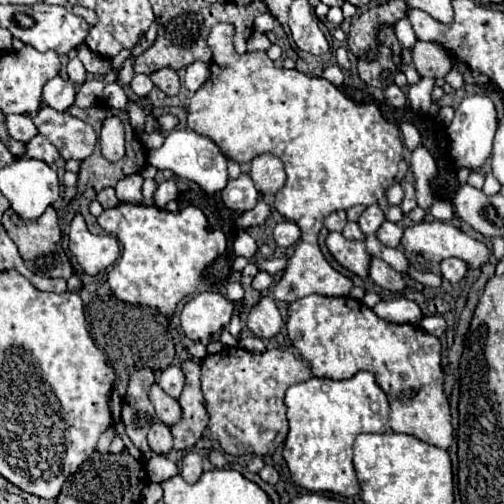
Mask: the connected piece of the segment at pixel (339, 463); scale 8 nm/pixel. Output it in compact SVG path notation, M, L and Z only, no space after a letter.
M359 371L351 379L333 381L311 377L287 389L285 395L289 433L283 457L291 479L307 491L333 493L341 497L357 495L359 483L353 469L353 443L361 433L385 433L389 401L377 385L373 373Z

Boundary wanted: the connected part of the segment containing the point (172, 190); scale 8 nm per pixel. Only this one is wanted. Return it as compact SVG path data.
M171 179L169 181L161 181L159 189L155 191L155 205L163 207L165 203L177 199L177 195L179 195L179 189L177 189L175 181L171 181Z

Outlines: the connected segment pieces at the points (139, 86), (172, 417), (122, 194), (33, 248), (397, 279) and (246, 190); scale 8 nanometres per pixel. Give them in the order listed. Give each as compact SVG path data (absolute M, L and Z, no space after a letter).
M135 75L133 81L131 81L131 91L139 97L145 97L149 95L149 91L153 89L153 81L147 77L147 75Z
M159 385L151 387L149 399L151 399L153 407L155 407L157 419L161 423L165 423L167 427L173 427L181 419L181 405L179 405L179 401L173 399L173 397L169 397Z
M139 173L121 179L115 187L119 201L121 203L141 203L141 185L143 185L143 177Z
M49 207L39 219L35 221L25 221L21 219L13 209L7 209L3 213L3 227L9 233L9 237L13 239L13 243L17 245L25 265L41 277L69 277L73 273L69 259L65 257L63 249L61 249L61 229L57 223L57 213L53 207Z
M373 257L371 259L371 269L369 269L369 277L383 289L387 291L403 291L405 289L405 279L401 273L397 273L395 269L391 269L383 259Z
M243 173L239 179L227 183L227 187L221 191L221 197L223 197L223 203L227 205L227 209L243 213L257 205L259 191L255 189L253 179Z

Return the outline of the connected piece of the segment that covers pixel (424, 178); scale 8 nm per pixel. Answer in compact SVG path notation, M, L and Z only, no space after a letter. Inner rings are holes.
M417 147L411 155L411 171L415 175L415 191L417 191L417 205L431 205L433 195L429 189L431 177L437 173L435 159L425 147Z

